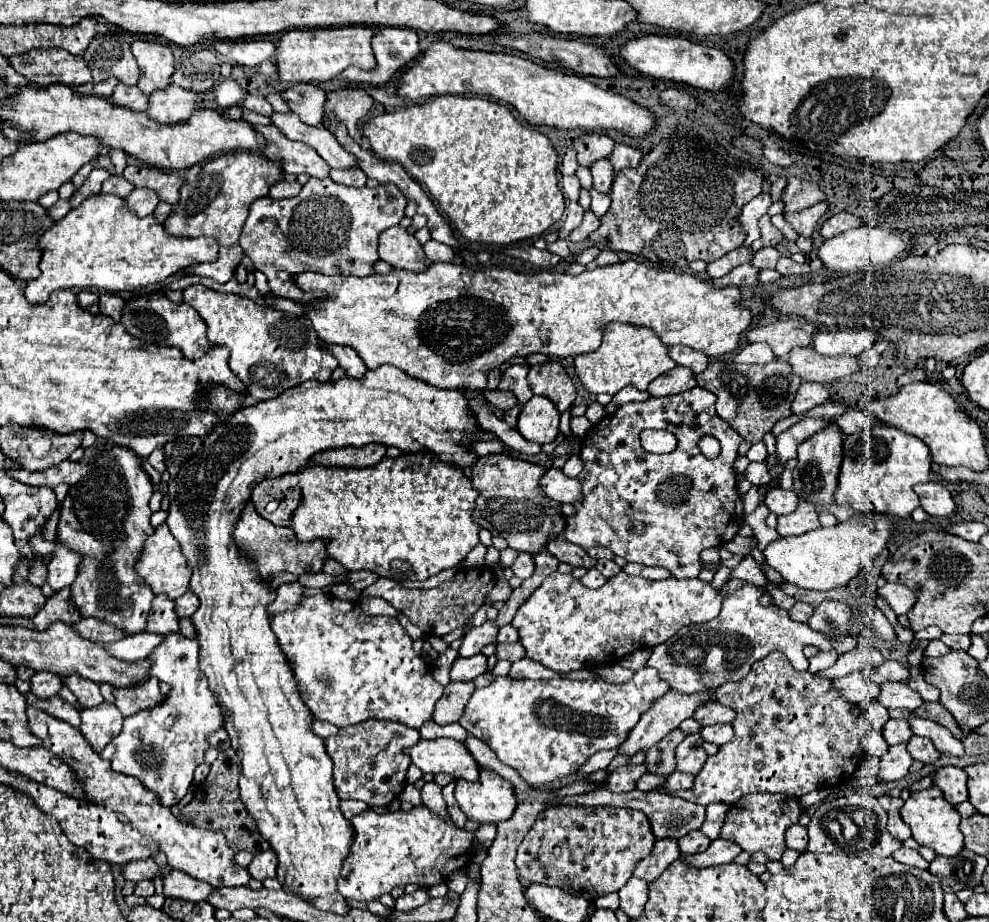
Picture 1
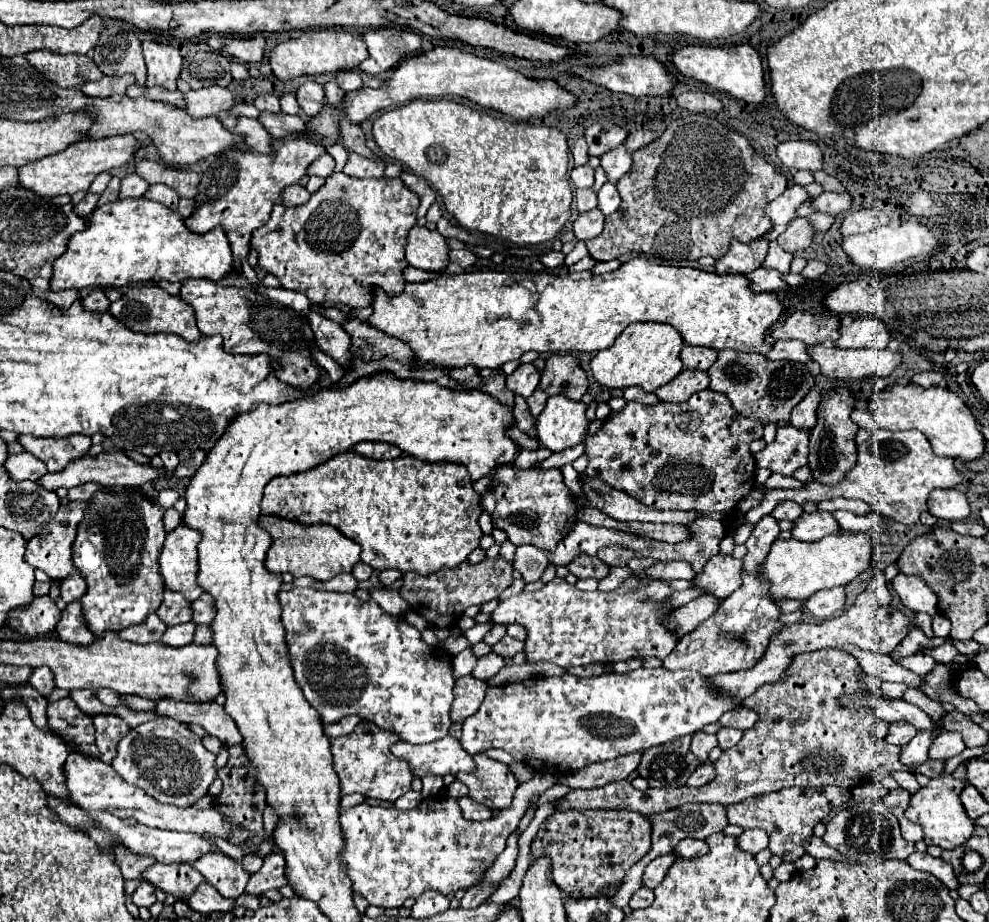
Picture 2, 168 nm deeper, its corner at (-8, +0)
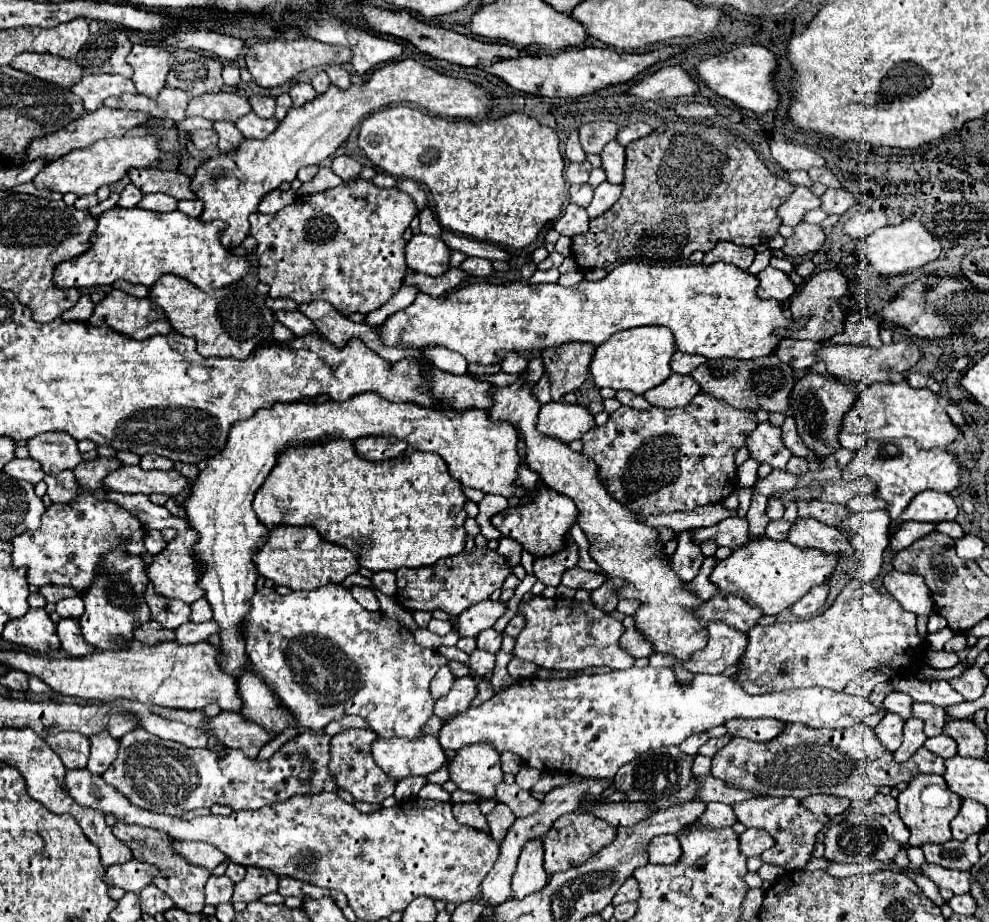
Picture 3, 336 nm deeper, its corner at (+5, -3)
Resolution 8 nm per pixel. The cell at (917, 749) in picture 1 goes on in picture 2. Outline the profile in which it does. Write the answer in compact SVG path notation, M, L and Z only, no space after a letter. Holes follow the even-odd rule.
M941 731L929 749L929 757L931 759L951 759L959 755L963 749L965 749L965 743L961 735L951 733L951 731Z

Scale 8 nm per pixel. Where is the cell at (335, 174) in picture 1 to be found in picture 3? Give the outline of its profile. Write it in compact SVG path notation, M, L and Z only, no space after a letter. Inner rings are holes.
M342 154L342 156L336 156L336 158L334 158L332 170L334 170L336 176L340 176L344 182L348 182L348 180L354 180L354 178L360 176L362 164L360 164L358 160L354 160L352 156Z

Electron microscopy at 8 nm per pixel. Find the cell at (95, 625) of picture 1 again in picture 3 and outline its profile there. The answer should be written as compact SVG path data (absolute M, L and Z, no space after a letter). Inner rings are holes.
M154 620L142 624L140 628L134 630L134 638L136 638L138 642L146 644L146 646L154 646L154 644L158 644L158 642L168 642L168 640L172 640L172 634L174 634L174 630L166 630L166 628L162 628L162 626L160 626L158 622L154 622Z

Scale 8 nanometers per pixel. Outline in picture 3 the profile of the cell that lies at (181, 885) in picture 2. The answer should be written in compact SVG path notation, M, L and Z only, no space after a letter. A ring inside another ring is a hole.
M130 860L126 864L116 864L106 870L106 882L110 886L120 886L128 892L144 890L148 884L154 882L154 878L160 876L160 870L152 864L146 864L142 860Z

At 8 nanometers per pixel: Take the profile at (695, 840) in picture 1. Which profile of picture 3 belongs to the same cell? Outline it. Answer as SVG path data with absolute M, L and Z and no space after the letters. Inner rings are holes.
M658 836L650 842L648 854L652 864L674 864L682 854L682 846L676 836Z

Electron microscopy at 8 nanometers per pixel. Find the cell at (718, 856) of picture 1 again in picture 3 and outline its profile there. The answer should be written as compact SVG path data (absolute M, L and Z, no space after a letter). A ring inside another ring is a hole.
M748 828L740 834L740 852L744 856L760 856L764 850L774 846L774 840L768 832L758 828Z

